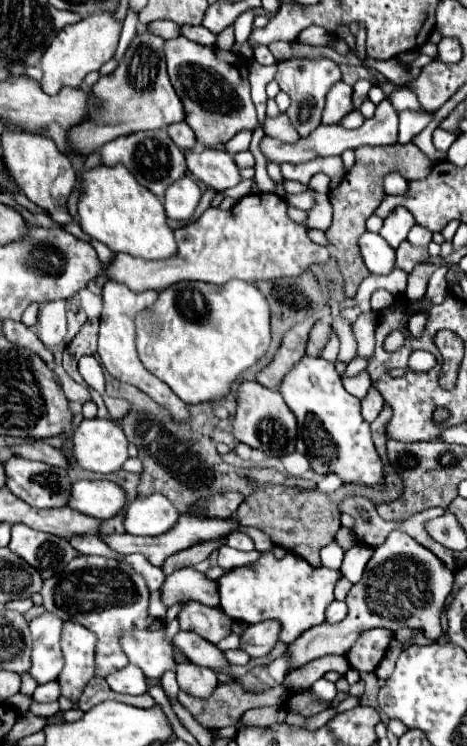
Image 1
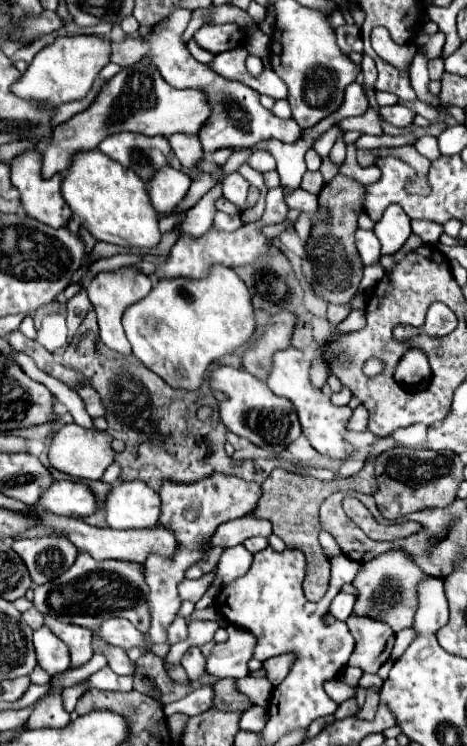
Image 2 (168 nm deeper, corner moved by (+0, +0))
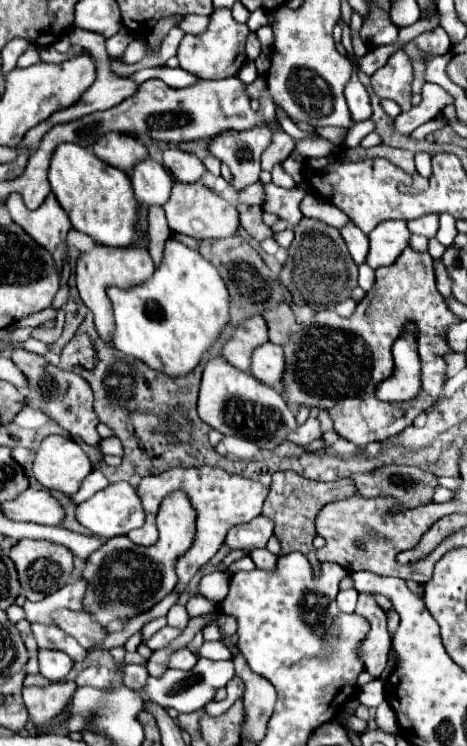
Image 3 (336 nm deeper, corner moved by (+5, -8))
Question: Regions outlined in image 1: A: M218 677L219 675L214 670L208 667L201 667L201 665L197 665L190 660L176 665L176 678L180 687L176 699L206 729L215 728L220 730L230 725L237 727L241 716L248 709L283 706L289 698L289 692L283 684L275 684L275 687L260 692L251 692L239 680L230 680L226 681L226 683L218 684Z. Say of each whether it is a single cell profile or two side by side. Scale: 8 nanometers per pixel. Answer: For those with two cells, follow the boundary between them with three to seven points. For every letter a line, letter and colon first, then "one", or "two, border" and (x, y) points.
A: two, border (218, 684), (204, 698), (180, 690)

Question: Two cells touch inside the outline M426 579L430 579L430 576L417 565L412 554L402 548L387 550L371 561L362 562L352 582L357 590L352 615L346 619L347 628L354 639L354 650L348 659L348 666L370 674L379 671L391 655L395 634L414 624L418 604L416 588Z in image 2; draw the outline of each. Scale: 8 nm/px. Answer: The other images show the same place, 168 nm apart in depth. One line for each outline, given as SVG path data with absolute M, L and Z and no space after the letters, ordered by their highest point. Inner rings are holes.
M402 548L387 550L371 561L362 562L352 582L357 590L352 614L383 620L395 634L402 629L411 628L418 604L416 588L426 579L430 579L430 576L417 565L412 554L408 554Z
M356 614L346 619L346 625L354 639L354 650L348 659L348 666L376 674L391 655L396 637L393 629L383 620Z

